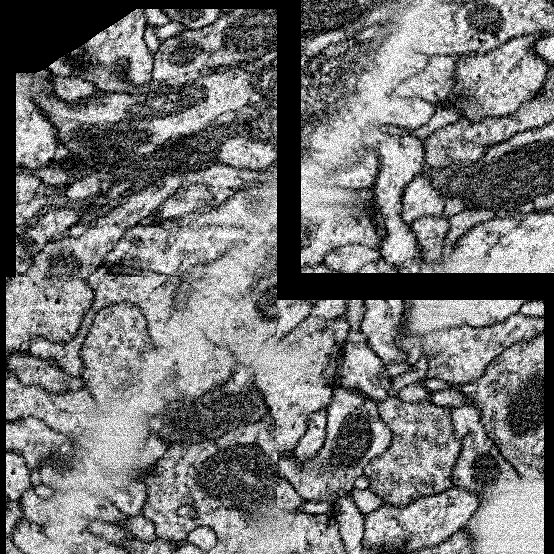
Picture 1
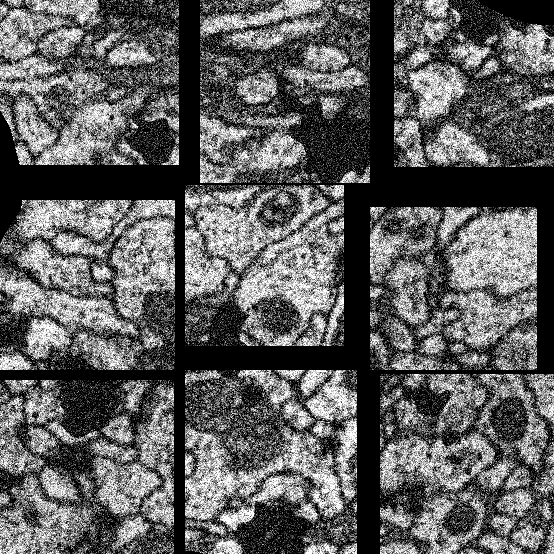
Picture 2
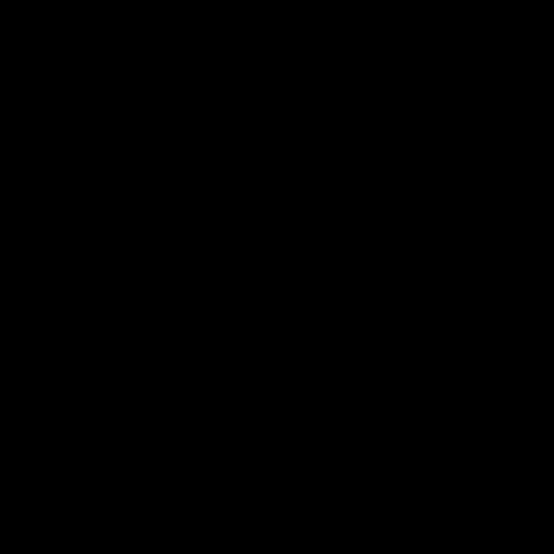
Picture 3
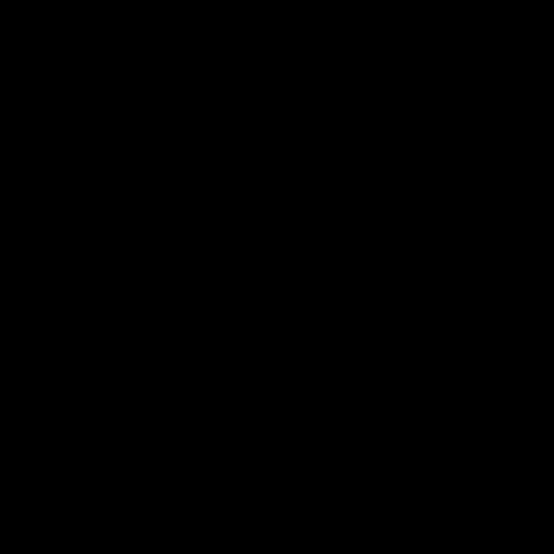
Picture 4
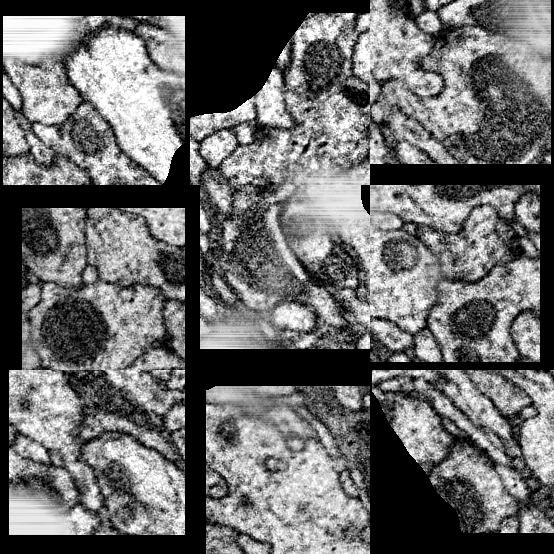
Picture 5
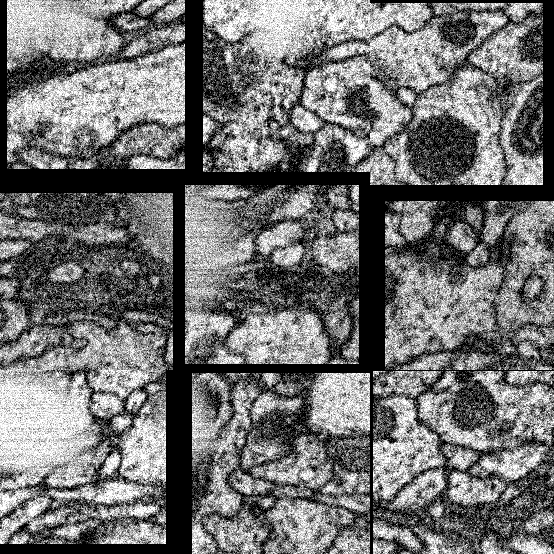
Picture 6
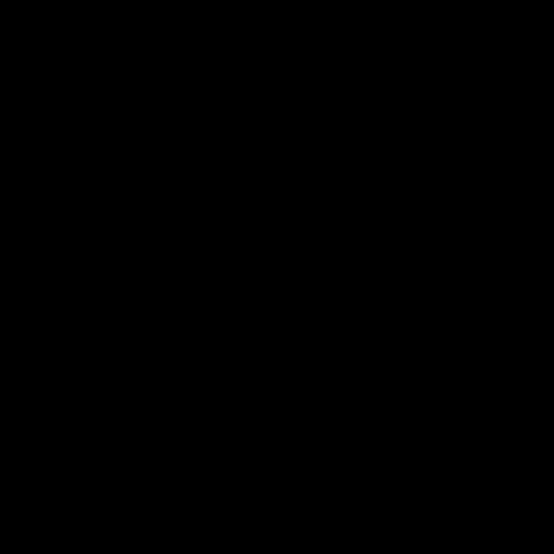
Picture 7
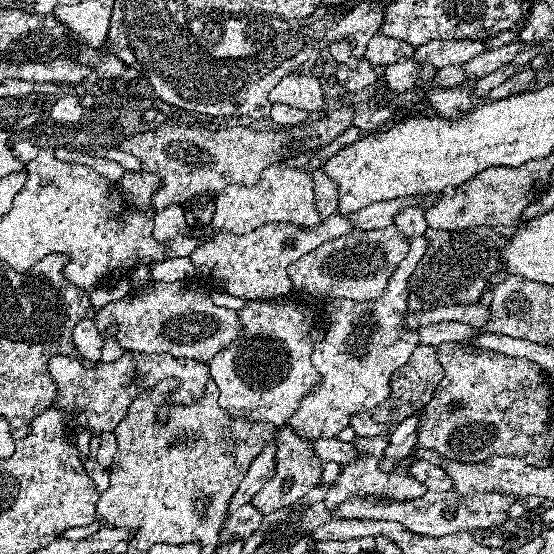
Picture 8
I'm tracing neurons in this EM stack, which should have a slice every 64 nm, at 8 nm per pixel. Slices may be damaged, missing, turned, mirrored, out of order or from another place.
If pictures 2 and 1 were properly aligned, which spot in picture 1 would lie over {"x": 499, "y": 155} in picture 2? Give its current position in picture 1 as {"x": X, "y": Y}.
{"x": 460, "y": 207}

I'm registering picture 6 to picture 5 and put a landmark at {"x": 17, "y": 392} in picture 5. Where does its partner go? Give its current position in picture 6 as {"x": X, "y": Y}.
{"x": 275, "y": 349}

